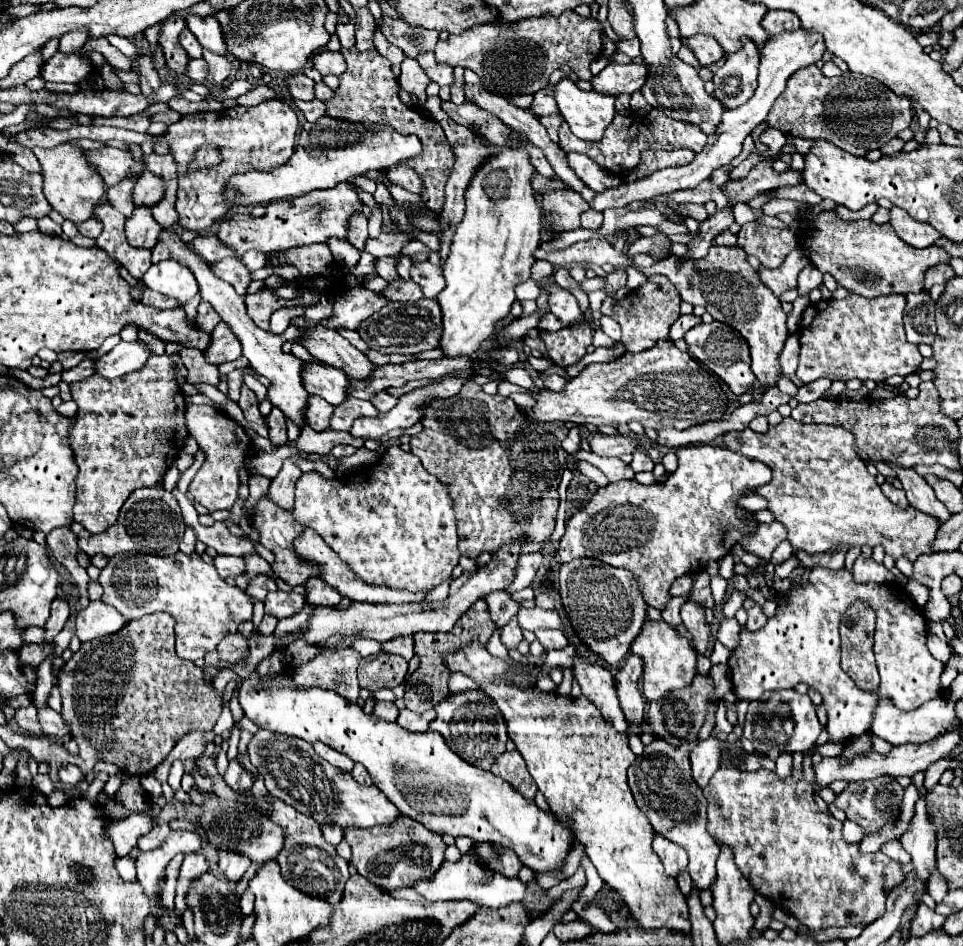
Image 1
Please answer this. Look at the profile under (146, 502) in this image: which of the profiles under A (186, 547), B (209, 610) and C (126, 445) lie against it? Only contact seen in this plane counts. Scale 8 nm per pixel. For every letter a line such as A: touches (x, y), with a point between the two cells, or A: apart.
A: touches (181, 538)
B: touches (145, 553)
C: touches (122, 506)

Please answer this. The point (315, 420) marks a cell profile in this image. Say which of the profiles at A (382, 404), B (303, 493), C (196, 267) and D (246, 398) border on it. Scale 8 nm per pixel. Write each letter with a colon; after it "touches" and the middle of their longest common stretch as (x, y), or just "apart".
A: apart
B: apart
C: touches (305, 409)
D: apart

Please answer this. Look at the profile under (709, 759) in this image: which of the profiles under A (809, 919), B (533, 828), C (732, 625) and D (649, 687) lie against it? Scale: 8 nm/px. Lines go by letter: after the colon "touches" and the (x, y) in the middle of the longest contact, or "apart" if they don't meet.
A: touches (710, 778)
B: apart
C: apart
D: apart

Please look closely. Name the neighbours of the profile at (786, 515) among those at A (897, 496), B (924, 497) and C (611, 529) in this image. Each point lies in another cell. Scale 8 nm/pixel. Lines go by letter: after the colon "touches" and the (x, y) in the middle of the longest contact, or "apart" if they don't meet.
A: touches (891, 501)
B: touches (925, 513)
C: touches (753, 459)

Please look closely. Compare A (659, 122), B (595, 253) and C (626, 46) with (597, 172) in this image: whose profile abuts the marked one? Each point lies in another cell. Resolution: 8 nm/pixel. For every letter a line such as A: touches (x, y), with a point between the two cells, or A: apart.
A: touches (595, 162)
B: apart
C: apart

